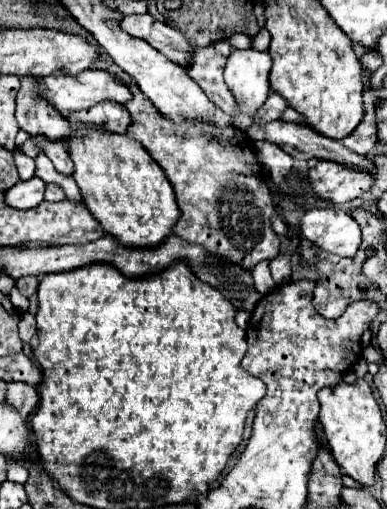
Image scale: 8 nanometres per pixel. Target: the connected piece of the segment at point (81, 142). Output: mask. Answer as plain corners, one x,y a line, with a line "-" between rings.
92,128
86,138
68,140
68,154
76,168
74,180
84,204
90,214
98,218
106,234
128,248
156,248
172,234
180,218
180,208
162,168
140,142
122,134
102,134
102,130

